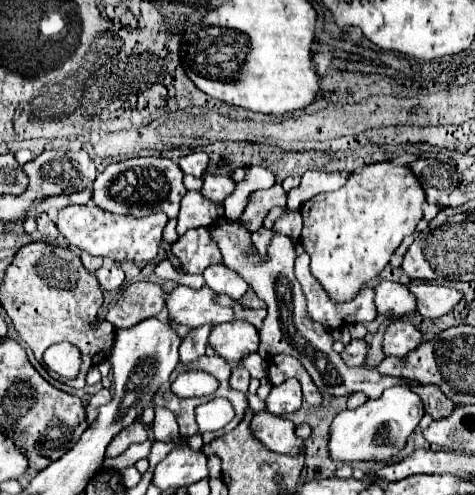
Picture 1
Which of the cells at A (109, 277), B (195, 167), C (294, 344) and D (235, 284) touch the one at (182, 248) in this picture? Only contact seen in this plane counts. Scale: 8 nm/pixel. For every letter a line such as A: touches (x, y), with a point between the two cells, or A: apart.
A: apart
B: apart
C: touches (220, 253)
D: touches (210, 265)

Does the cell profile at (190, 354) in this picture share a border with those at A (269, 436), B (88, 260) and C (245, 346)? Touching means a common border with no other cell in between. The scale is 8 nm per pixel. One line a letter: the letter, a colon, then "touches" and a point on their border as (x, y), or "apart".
A: apart
B: apart
C: touches (209, 334)

